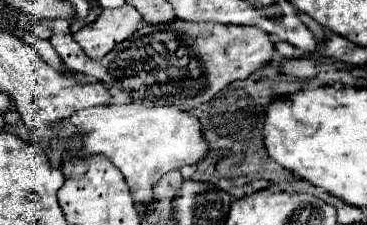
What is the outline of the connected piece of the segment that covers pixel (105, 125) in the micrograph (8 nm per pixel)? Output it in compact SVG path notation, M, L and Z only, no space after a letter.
M142 103L98 105L74 113L70 121L84 135L82 151L106 155L124 173L132 195L146 209L150 209L152 187L164 173L184 165L196 165L210 153L200 119L180 107L146 107Z

